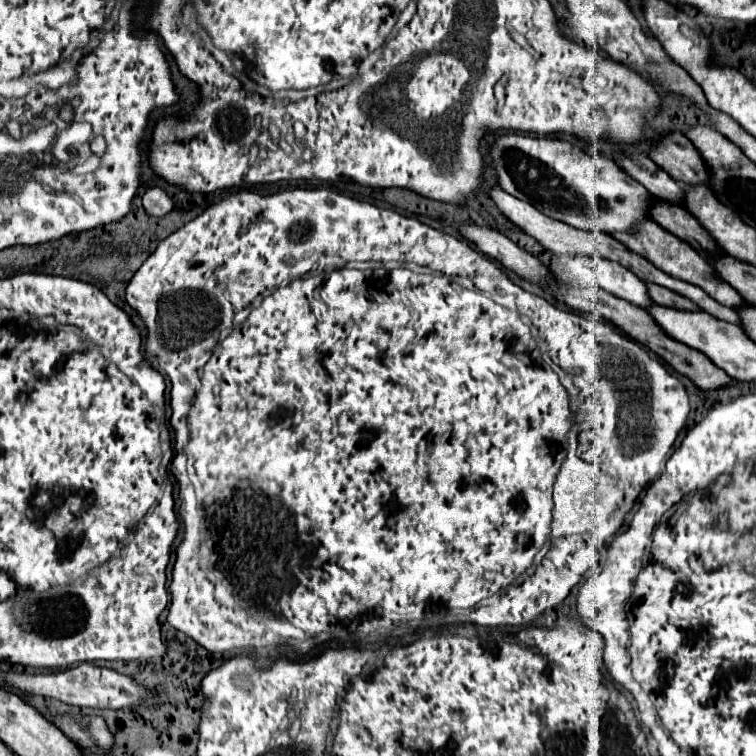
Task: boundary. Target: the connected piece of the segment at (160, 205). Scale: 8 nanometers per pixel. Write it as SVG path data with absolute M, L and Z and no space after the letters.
M151 188L143 194L143 208L149 216L165 216L173 210L173 202L163 188Z

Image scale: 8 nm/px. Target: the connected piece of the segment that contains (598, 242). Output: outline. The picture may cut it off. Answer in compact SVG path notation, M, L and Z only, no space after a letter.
M493 188L491 190L491 198L493 202L497 204L497 208L513 222L517 224L519 228L523 228L529 236L533 236L535 240L539 240L547 250L555 252L555 254L565 254L565 256L589 256L589 258L605 258L605 260L613 260L613 262L619 262L621 266L625 266L627 270L635 272L637 276L641 276L641 280L645 282L653 282L653 284L659 284L659 286L665 286L689 300L693 300L701 310L709 312L711 316L719 318L719 320L729 320L731 324L741 324L741 320L737 320L737 312L733 308L727 308L723 304L717 304L717 300L713 300L709 294L705 294L701 288L697 288L695 284L689 284L689 282L683 282L683 280L677 280L673 276L667 276L665 272L661 272L659 268L655 268L649 260L645 260L643 256L631 252L627 246L623 246L619 240L615 240L613 236L607 236L607 234L597 234L597 232L589 232L589 230L579 230L579 228L573 228L569 224L563 224L559 220L553 220L549 216L545 216L543 212L539 212L537 208L533 208L529 202L523 202L511 194L507 194L505 190L501 188Z

